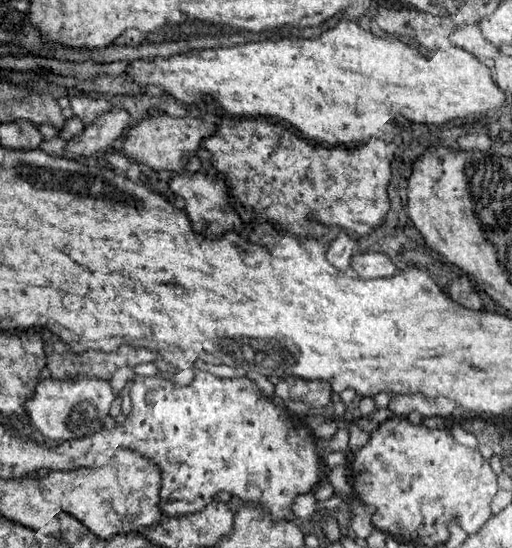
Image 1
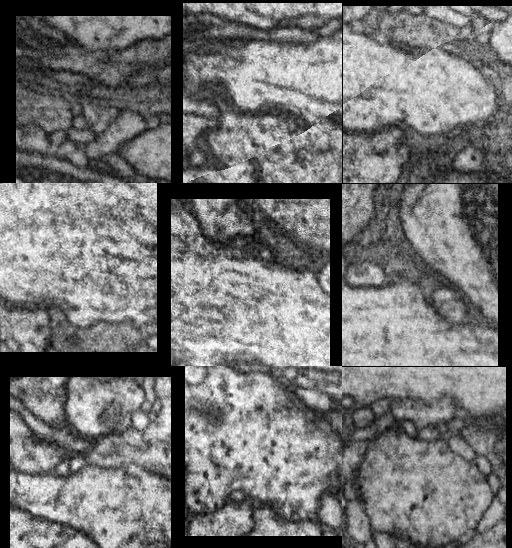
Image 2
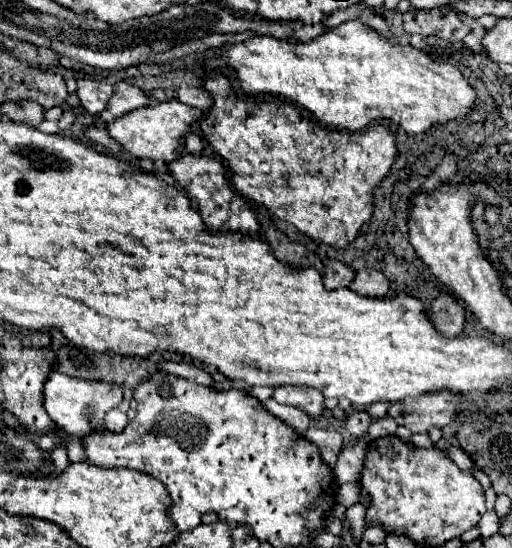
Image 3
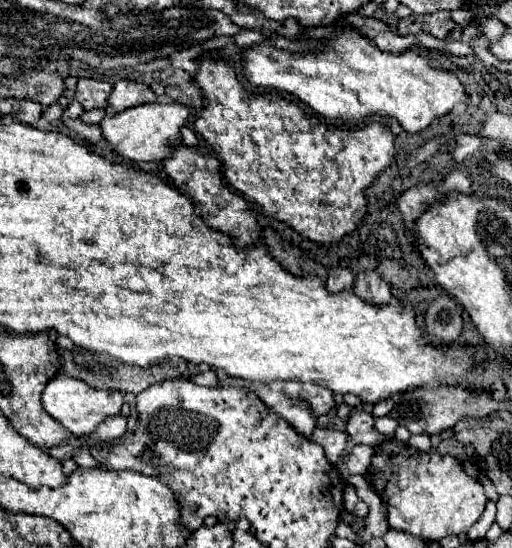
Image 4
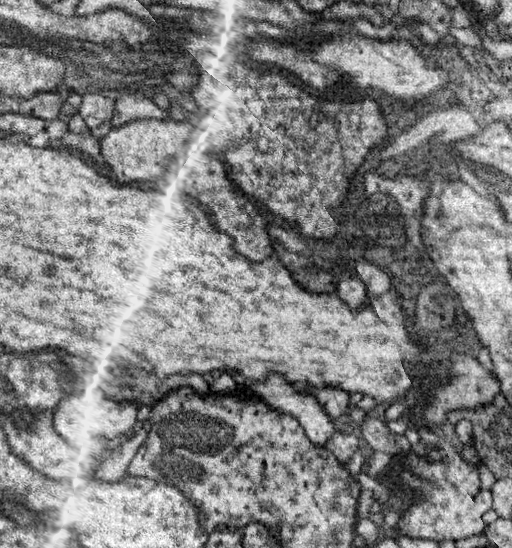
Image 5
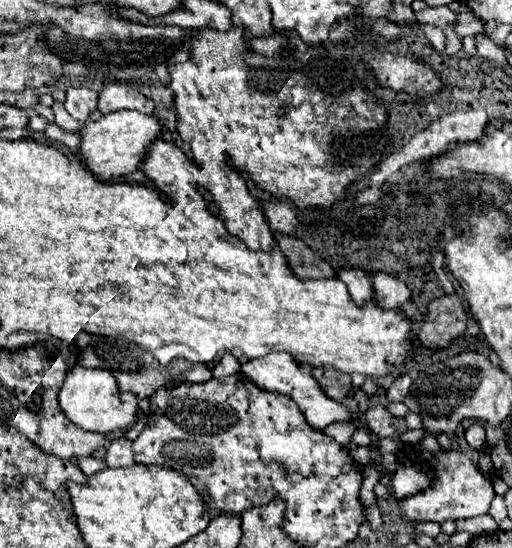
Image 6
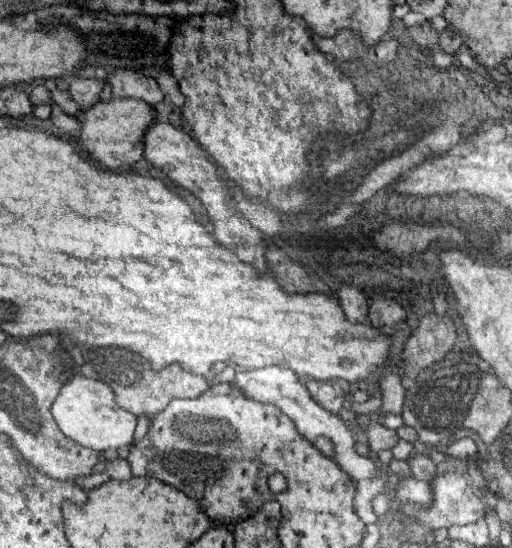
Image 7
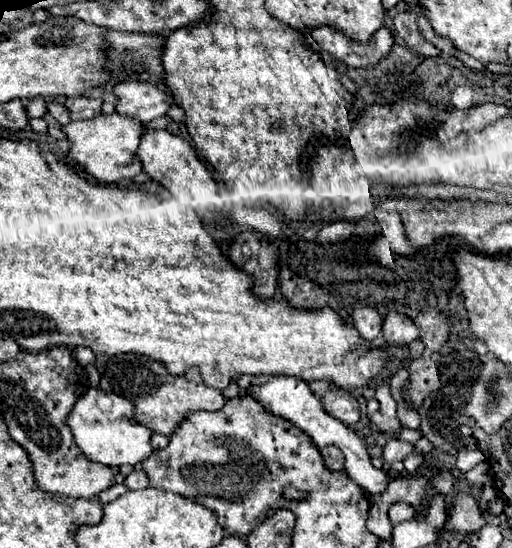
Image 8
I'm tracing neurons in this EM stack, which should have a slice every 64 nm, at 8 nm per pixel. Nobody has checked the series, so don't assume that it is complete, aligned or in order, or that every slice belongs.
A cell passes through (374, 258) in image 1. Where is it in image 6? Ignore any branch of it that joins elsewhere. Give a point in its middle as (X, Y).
(389, 294)

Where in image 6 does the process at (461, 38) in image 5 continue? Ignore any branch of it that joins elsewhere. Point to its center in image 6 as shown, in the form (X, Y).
(486, 47)

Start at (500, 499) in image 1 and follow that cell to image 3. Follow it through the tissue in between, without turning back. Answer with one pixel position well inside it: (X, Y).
(489, 526)

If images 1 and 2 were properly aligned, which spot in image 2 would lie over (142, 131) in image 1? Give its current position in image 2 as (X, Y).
(155, 140)

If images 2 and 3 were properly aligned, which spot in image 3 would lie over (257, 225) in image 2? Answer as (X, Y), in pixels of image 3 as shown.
(257, 215)

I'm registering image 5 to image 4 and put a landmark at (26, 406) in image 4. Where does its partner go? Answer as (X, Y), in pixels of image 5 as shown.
(32, 424)

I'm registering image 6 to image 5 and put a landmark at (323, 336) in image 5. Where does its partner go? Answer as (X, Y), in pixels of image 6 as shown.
(321, 319)

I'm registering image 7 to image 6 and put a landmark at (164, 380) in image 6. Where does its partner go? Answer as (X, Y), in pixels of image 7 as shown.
(156, 392)

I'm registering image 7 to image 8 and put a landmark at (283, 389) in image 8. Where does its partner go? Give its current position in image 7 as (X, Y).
(271, 377)

